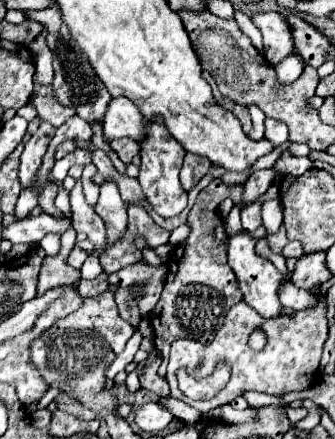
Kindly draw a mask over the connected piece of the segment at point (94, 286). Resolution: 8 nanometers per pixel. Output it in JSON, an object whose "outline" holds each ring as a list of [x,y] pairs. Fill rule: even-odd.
{"outline":[[[102,272],[98,277],[98,280],[84,281],[84,279],[82,279],[79,284],[78,293],[82,298],[95,297],[106,291],[108,289],[108,285],[108,276],[105,272]],[[101,287],[106,289],[99,289]]]}

